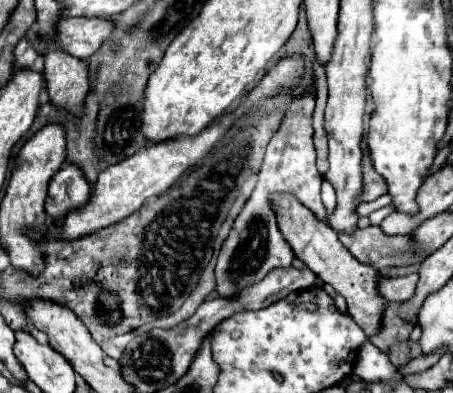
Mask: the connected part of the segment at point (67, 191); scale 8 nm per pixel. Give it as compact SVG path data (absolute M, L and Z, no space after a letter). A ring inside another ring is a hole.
M64 165L50 181L46 197L46 213L54 221L60 221L70 209L86 205L90 197L90 185L84 173L76 165Z

